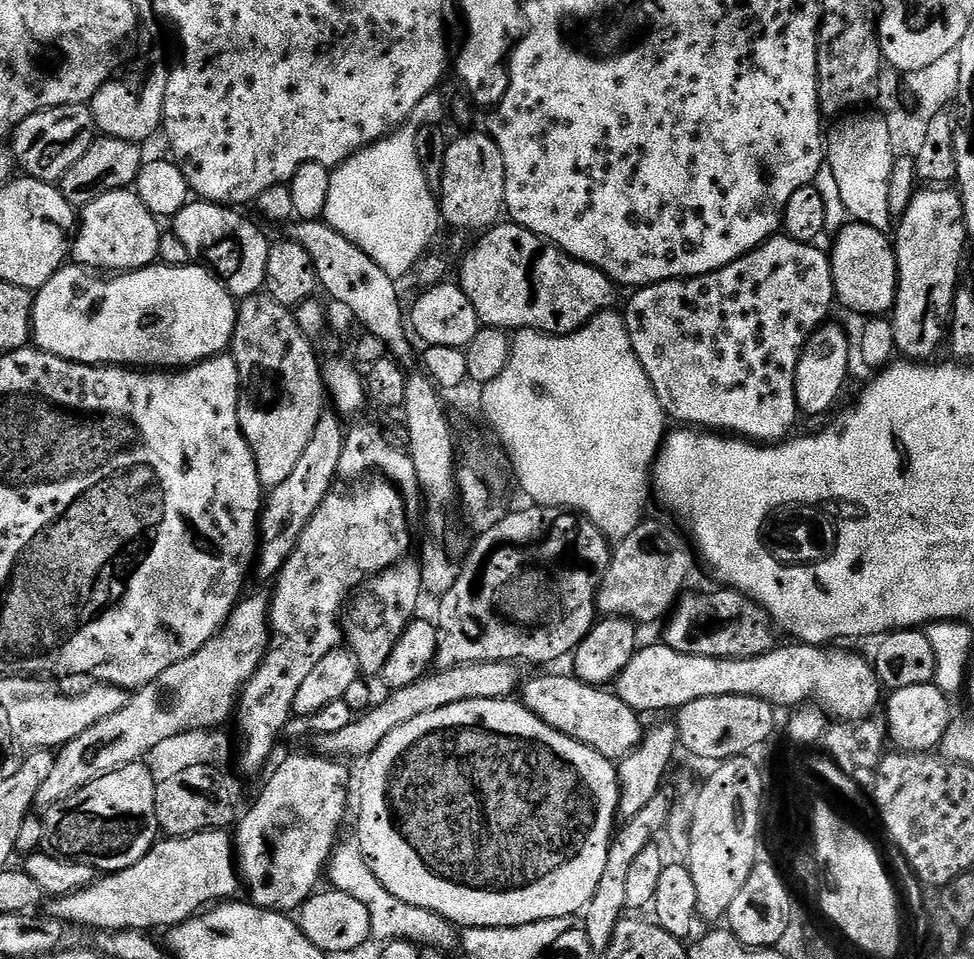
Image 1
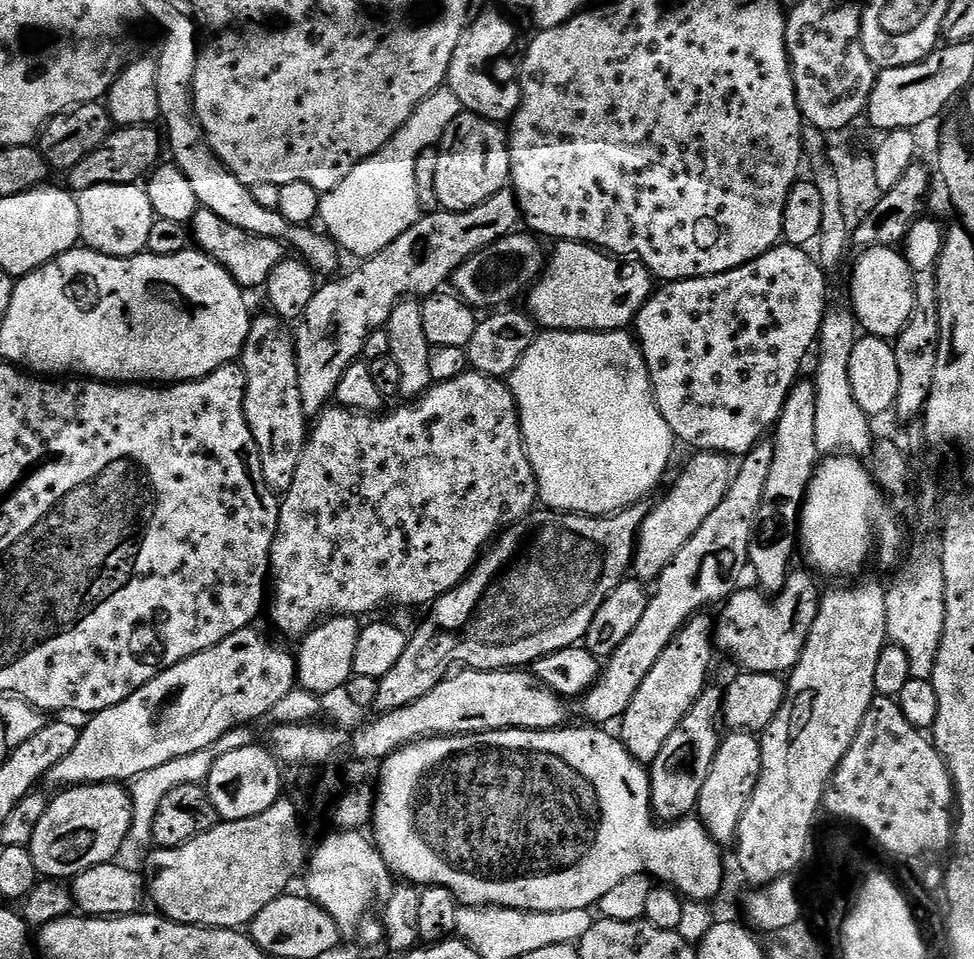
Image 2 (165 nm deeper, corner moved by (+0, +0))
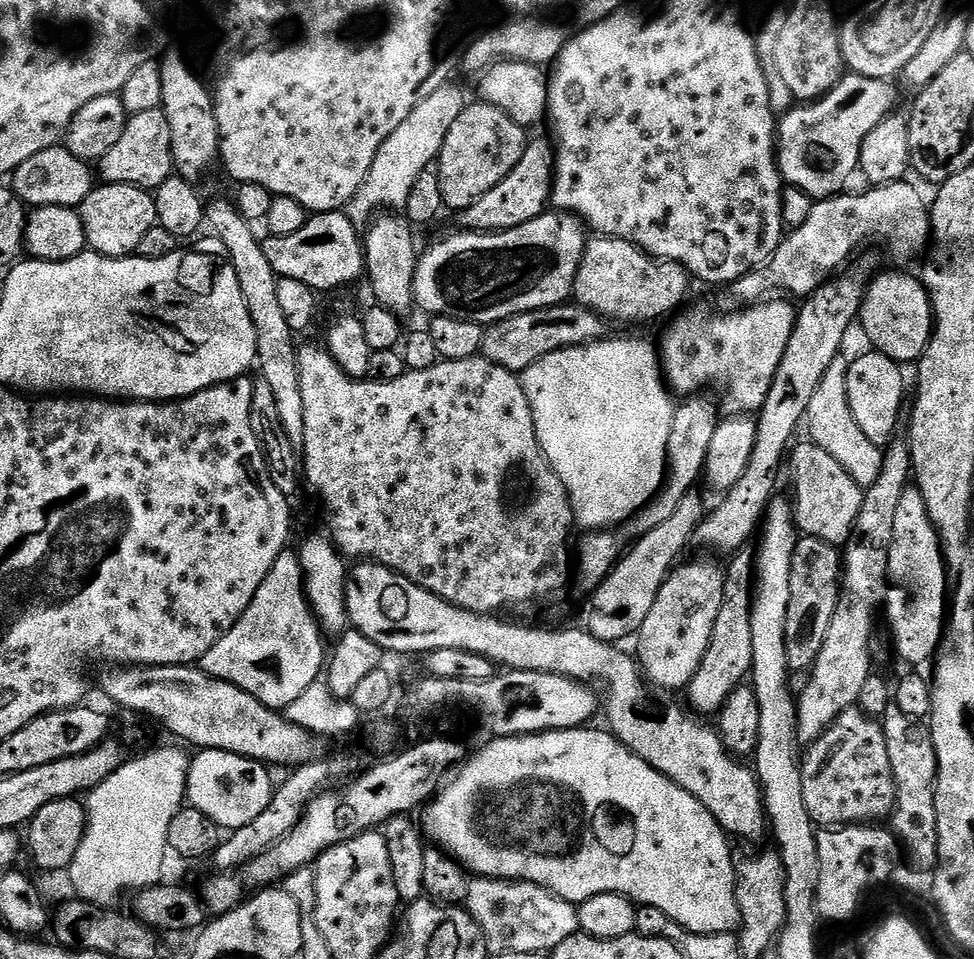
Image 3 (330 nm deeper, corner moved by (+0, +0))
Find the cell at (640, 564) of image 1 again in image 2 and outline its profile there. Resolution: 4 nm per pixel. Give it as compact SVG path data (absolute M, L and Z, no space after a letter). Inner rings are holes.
M696 452L693 460L680 472L672 489L655 505L649 507L646 522L642 522L632 553L631 575L641 582L654 582L674 562L674 554L698 534L698 526L710 518L710 514L726 498L732 484L734 464L721 452Z

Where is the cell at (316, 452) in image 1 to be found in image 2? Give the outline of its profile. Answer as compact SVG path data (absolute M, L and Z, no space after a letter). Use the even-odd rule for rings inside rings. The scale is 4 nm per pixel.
M511 187L503 188L482 206L465 212L429 212L421 215L406 234L394 238L386 250L367 257L361 268L341 280L321 283L306 314L294 328L298 394L305 417L315 418L333 403L338 382L350 365L363 357L366 338L387 325L394 306L409 298L427 298L443 289L473 254L495 240L513 235L521 223L520 204Z

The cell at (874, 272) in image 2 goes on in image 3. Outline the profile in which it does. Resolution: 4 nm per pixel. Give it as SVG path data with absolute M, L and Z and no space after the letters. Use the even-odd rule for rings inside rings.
M881 271L868 286L864 304L858 317L859 327L864 327L875 351L895 360L901 366L919 361L920 355L932 340L932 304L923 283L904 272Z

